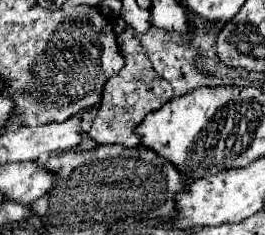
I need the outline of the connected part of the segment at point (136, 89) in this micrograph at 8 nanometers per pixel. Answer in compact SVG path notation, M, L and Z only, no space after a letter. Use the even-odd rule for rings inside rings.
M125 29L117 37L117 43L119 43L119 49L125 55L127 63L117 75L109 77L109 81L105 83L101 109L99 109L95 121L93 121L93 129L87 135L93 141L97 141L99 145L119 143L123 147L137 147L141 139L139 139L139 135L135 135L133 129L139 125L139 121L145 119L147 113L159 109L163 103L173 99L173 87L153 71L151 61L145 57L145 51L143 51L141 43L133 35L131 29Z

